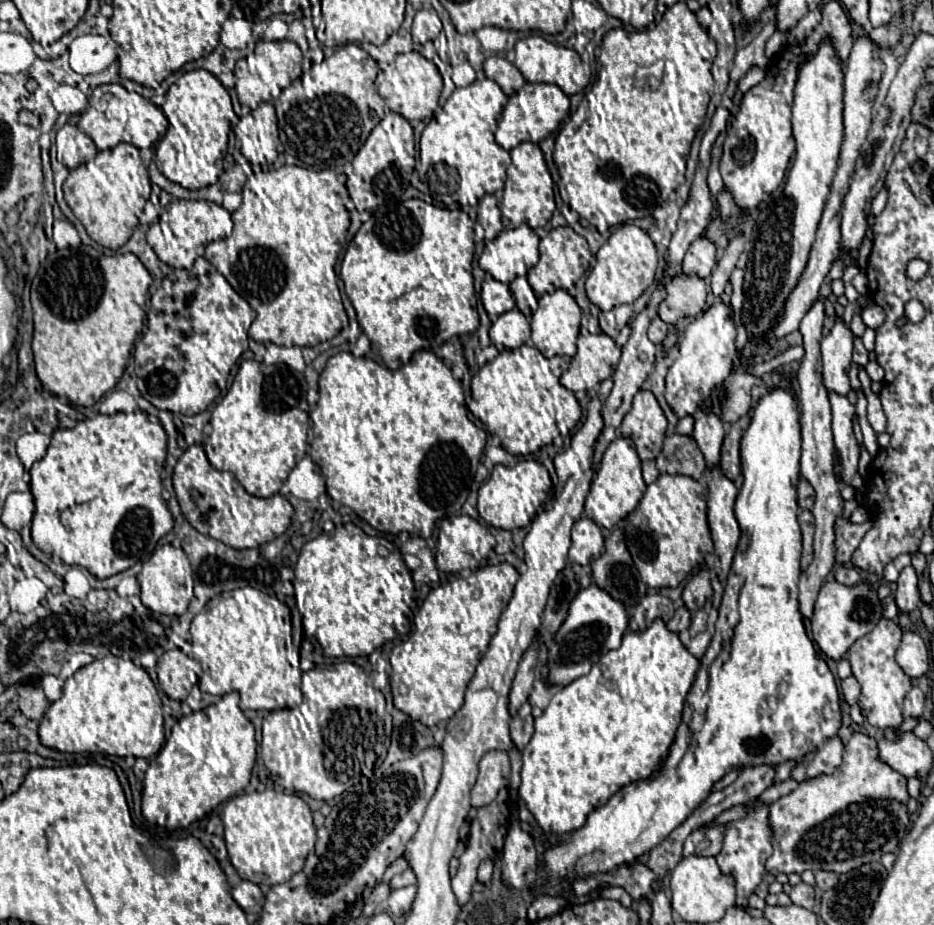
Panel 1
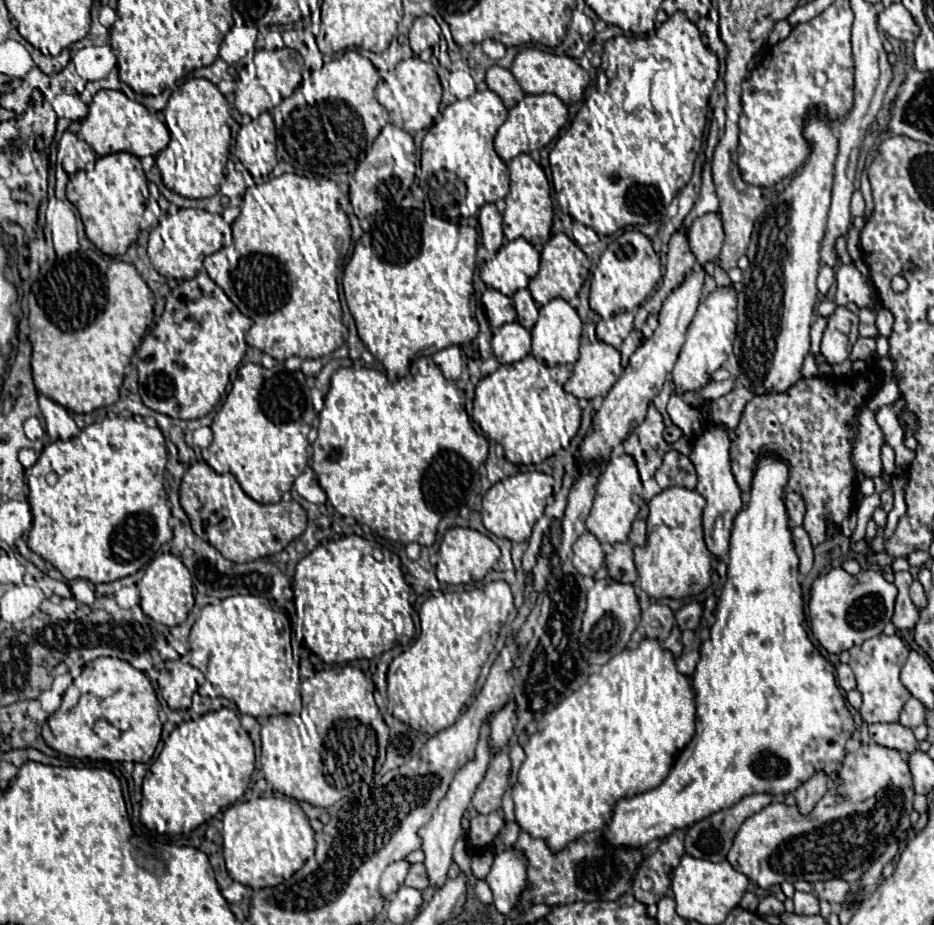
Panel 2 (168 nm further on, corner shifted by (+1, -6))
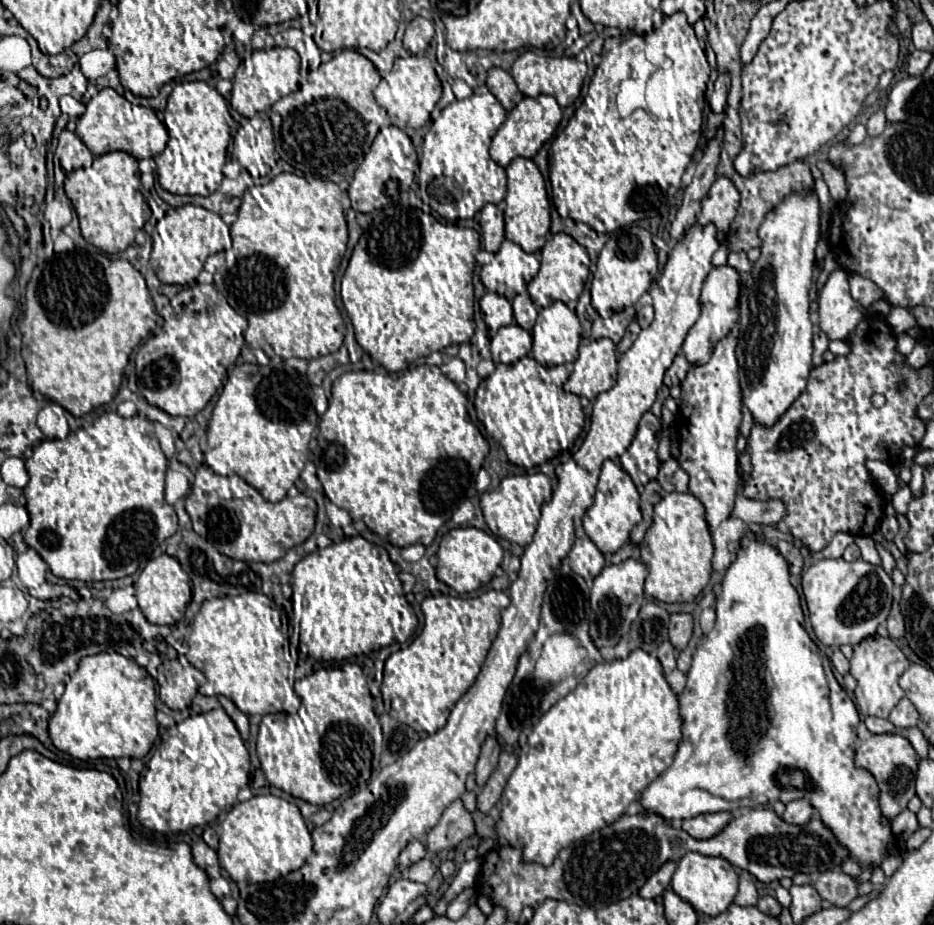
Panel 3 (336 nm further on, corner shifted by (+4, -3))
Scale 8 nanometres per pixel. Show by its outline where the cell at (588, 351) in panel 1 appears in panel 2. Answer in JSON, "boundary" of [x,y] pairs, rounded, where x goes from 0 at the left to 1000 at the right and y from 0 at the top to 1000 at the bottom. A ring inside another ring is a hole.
{"boundary":[[[648,370],[622,372],[622,387],[603,419],[616,430],[637,432],[648,428],[667,404],[663,381]]]}

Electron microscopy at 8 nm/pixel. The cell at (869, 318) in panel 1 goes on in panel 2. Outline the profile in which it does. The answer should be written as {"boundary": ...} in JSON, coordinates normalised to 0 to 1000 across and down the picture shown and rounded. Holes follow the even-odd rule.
{"boundary":[[[943,333],[943,335],[939,337],[937,352],[939,352],[941,363],[952,363],[952,361],[954,361],[954,352],[956,352],[956,342],[954,342],[954,337],[950,337],[948,333]]]}

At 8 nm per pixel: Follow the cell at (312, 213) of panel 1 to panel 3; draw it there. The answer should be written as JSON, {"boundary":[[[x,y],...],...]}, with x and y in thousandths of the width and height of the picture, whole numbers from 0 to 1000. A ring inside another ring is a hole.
{"boundary":[[[300,187],[289,198],[271,201],[261,209],[255,237],[246,243],[246,254],[248,268],[241,276],[231,274],[223,278],[218,291],[229,297],[229,308],[246,332],[266,345],[266,356],[261,360],[266,375],[304,388],[338,388],[362,379],[368,366],[368,347],[359,328],[358,298],[373,263],[372,240],[362,217],[362,200],[338,191],[331,196],[323,188]]]}

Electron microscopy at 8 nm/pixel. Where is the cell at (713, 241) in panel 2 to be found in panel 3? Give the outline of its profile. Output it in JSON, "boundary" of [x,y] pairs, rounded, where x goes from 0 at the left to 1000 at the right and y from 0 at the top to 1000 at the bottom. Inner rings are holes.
{"boundary":[[[769,191],[764,200],[760,202],[758,211],[752,215],[752,230],[749,230],[749,241],[762,239],[769,248],[771,261],[777,256],[777,250],[788,232],[788,226],[792,222],[792,209],[786,202],[786,198],[779,191]]]}

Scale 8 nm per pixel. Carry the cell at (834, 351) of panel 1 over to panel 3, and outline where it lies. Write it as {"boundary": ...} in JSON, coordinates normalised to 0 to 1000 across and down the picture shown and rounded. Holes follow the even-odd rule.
{"boundary":[[[893,291],[887,297],[887,304],[876,319],[876,330],[878,356],[887,362],[887,366],[904,369],[904,364],[916,356],[916,347],[921,347],[927,338],[927,334],[912,323],[908,295],[904,291]]]}

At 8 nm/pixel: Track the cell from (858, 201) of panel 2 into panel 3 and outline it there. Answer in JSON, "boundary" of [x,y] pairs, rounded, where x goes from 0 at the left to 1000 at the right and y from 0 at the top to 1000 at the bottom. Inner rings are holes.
{"boundary":[[[940,118],[940,120],[929,129],[929,133],[927,133],[927,137],[929,137],[929,146],[934,146],[934,148],[942,146],[942,144],[946,142],[946,135],[949,135],[946,118]]]}

